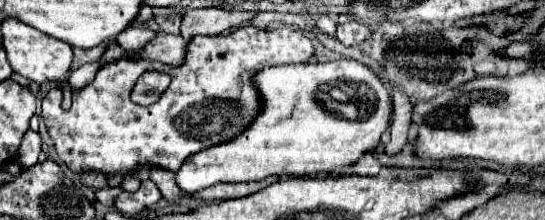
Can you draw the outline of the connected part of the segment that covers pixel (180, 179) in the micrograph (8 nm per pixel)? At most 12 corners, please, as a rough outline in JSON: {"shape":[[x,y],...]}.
{"shape":[[350,58],[262,68],[258,116],[176,182],[312,176],[378,146],[390,94]]}

